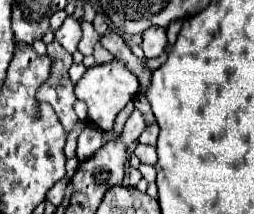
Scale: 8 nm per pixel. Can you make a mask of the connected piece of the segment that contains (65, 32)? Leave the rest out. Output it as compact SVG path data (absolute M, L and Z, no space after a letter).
M68 16L62 24L60 30L56 30L56 40L68 50L68 52L76 52L78 42L82 38L82 28L80 28L80 20L76 20L74 16Z

